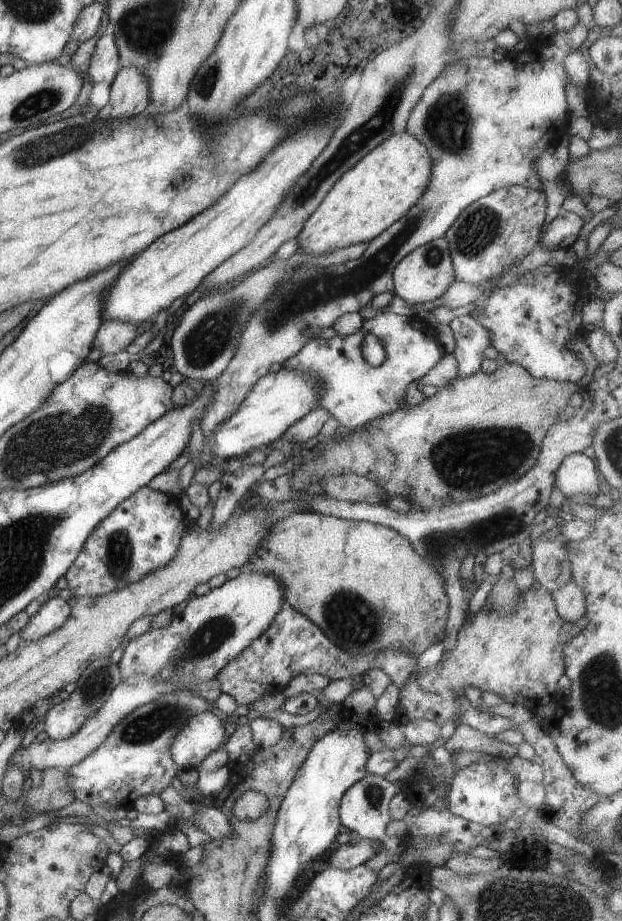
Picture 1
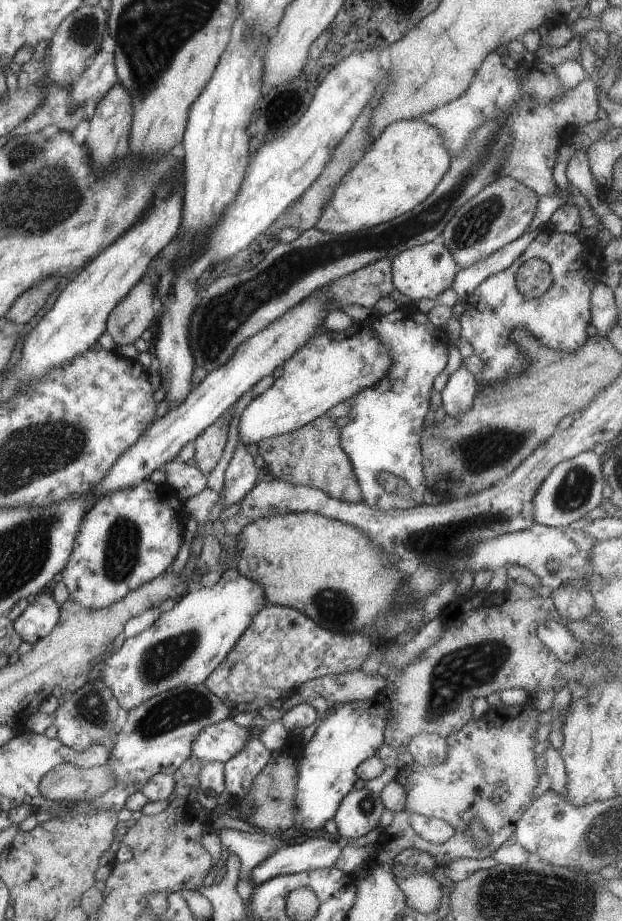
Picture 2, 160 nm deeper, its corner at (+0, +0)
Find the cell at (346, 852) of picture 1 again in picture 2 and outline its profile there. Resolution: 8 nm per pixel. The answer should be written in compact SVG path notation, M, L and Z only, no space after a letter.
M307 836L302 840L290 843L282 847L278 852L269 856L263 863L257 864L250 873L251 884L260 885L264 881L277 877L278 875L287 875L307 871L310 869L332 868L338 860L341 849L330 839L322 837Z

